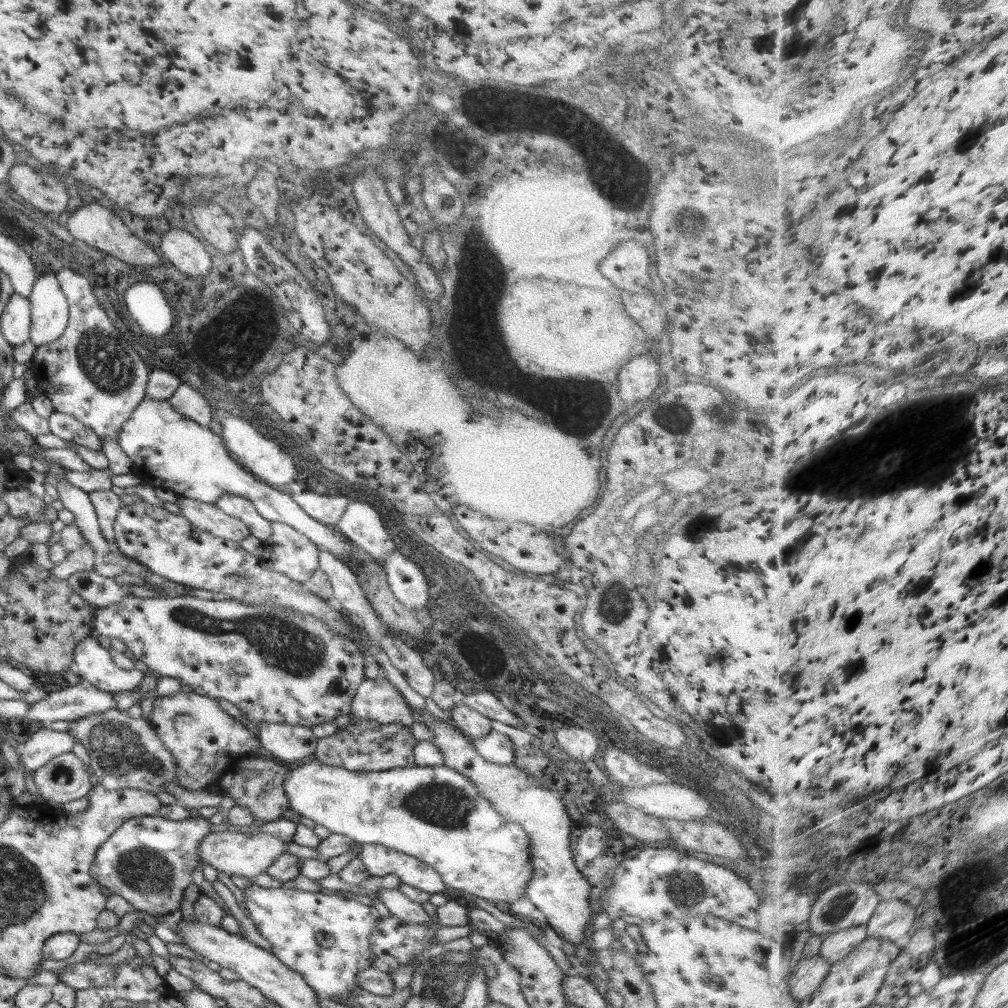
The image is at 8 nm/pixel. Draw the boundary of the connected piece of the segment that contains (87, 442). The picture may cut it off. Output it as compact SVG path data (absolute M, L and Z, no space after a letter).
M54 410L47 419L51 433L58 438L64 439L66 442L75 442L90 450L102 450L103 443L99 436L92 428L74 418L71 414Z

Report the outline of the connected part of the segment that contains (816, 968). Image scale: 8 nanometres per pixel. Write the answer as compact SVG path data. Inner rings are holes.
M821 954L807 959L797 957L798 963L794 968L790 988L794 994L796 1004L807 1003L816 998L826 977L832 970L833 962L824 958Z

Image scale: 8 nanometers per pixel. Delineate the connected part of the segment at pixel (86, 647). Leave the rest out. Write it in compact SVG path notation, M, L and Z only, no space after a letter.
M94 634L84 638L76 646L73 652L73 670L76 674L84 678L84 680L88 680L91 685L111 693L136 690L144 676L144 670L140 666L134 671L128 671L118 667L114 663L110 653L108 653L108 650L104 649L95 639Z

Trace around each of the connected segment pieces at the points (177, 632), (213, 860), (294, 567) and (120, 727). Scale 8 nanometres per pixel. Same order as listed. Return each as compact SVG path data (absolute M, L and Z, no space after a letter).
M125 595L121 602L117 602L116 604L111 604L110 606L100 606L94 608L94 634L102 635L106 637L110 637L110 639L118 638L120 639L123 644L128 648L134 656L138 658L138 661L145 667L150 668L150 670L154 670L154 672L159 672L161 676L168 676L168 677L176 677L176 680L179 680L185 687L185 689L190 689L192 691L196 691L198 694L202 694L207 696L208 698L222 698L222 700L228 700L228 702L232 702L234 706L238 707L238 710L243 714L246 714L247 719L256 722L280 722L290 724L292 726L307 726L311 728L316 726L316 724L322 724L322 722L332 722L337 716L342 716L342 714L349 714L351 715L351 702L356 694L356 689L364 682L366 678L364 676L364 655L362 651L358 649L358 644L354 642L350 637L345 637L344 635L339 635L335 633L325 622L319 621L315 616L312 615L297 615L295 612L292 612L292 609L285 609L280 607L269 607L269 606L254 606L249 605L248 603L241 603L238 602L236 599L222 599L219 601L215 600L206 600L201 598L196 598L195 596L190 595L181 595L174 598L171 597L152 597L152 598L144 598L144 597L135 597L134 595Z
M233 831L211 832L204 837L199 846L201 862L207 862L218 872L224 872L228 876L243 876L254 878L256 875L266 873L267 869L275 863L275 860L287 852L287 843L284 839L268 833L244 834Z
M272 523L272 535L268 541L264 541L262 546L264 551L260 558L268 566L268 569L286 574L290 579L300 583L308 584L310 577L314 575L318 568L318 546L311 542L300 532L296 532L292 526L283 523Z
M113 708L100 714L91 714L91 716L73 720L69 732L76 741L85 746L91 758L89 768L92 768L92 772L94 772L94 780L106 790L114 791L122 788L132 788L154 793L158 792L158 790L160 792L165 791L166 786L164 785L166 783L178 783L176 777L178 777L179 770L172 753L158 738L154 727L142 717L133 718L128 715L128 712Z

